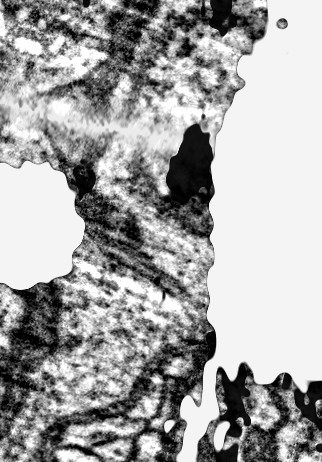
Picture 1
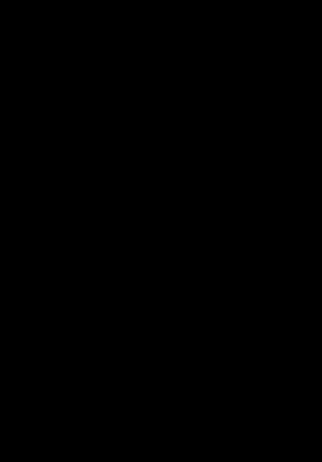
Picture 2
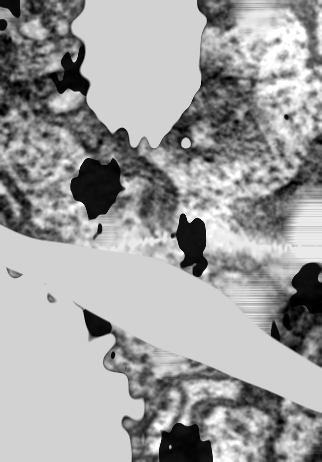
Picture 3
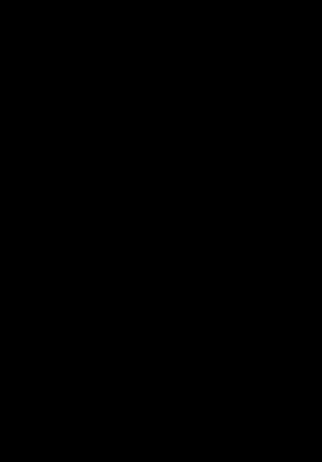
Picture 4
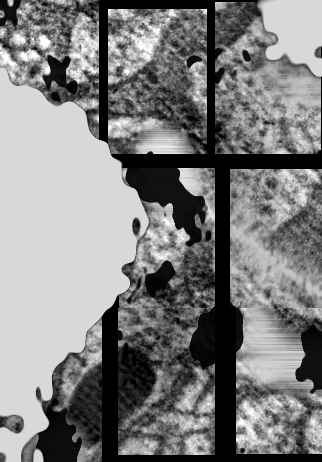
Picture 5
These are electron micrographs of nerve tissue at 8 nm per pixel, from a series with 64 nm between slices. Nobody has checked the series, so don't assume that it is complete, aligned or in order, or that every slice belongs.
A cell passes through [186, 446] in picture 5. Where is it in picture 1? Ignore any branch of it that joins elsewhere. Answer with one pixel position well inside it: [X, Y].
[151, 447]

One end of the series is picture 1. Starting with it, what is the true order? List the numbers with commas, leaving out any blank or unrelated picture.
1, 3, 5

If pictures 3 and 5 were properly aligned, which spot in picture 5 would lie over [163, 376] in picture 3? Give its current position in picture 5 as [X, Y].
[183, 349]

